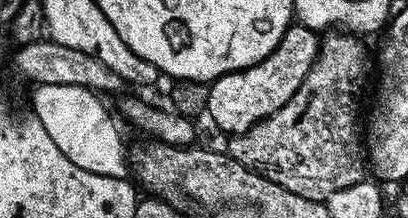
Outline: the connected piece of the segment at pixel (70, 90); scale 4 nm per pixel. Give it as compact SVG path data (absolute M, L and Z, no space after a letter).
M39 85L33 91L33 116L40 119L52 143L56 143L56 147L60 147L60 151L64 151L64 155L76 163L76 167L84 167L84 171L92 171L96 175L127 176L127 146L122 146L118 125L102 106L103 98L99 94L79 85Z

